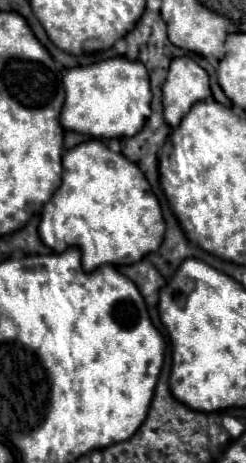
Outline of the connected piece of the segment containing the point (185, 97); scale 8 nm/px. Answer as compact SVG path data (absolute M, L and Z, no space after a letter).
M189 56L171 60L169 74L163 84L163 108L165 120L171 128L177 128L181 118L191 110L195 102L211 96L207 72Z

